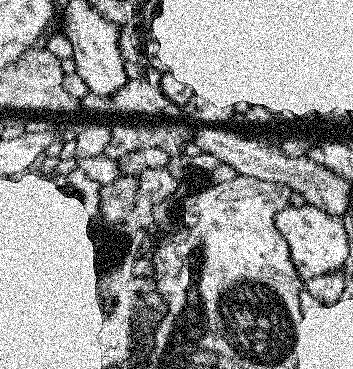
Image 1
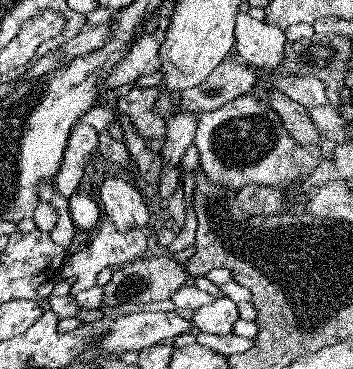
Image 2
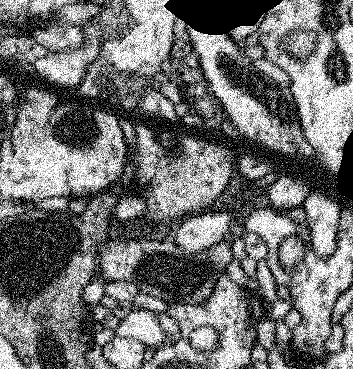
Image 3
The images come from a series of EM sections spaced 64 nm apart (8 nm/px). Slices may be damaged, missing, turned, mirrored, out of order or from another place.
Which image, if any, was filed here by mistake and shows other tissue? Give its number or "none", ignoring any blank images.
1

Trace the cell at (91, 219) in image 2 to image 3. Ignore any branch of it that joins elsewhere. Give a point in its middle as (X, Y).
(289, 191)

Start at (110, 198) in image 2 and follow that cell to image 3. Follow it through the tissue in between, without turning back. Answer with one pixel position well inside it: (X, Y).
(202, 229)

